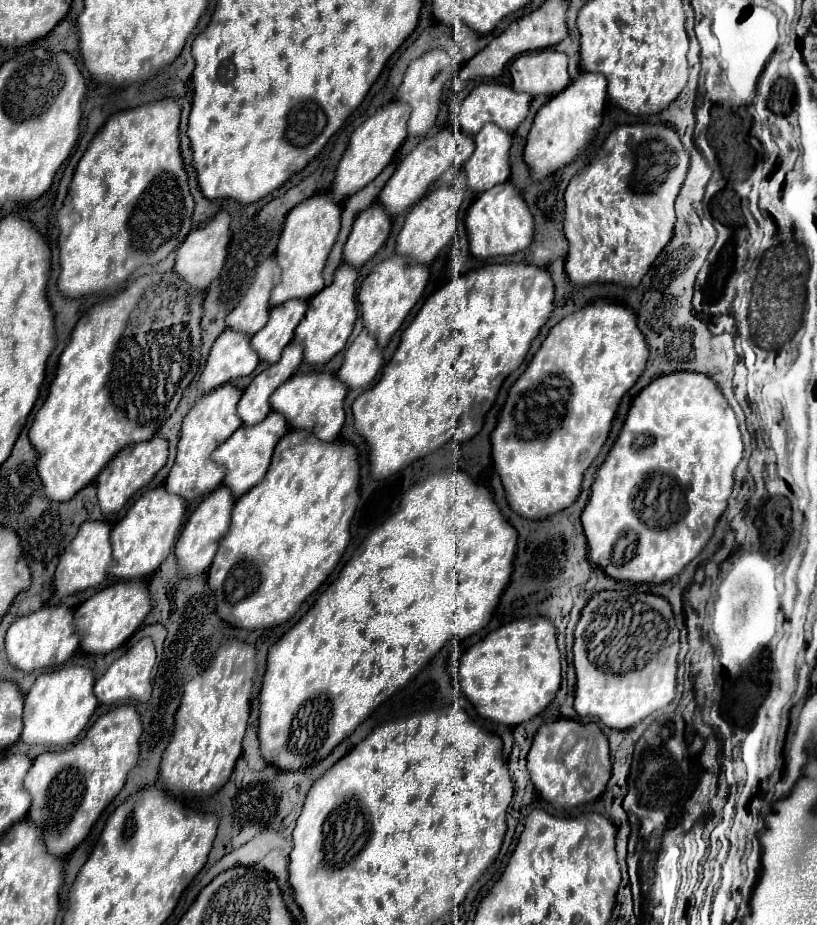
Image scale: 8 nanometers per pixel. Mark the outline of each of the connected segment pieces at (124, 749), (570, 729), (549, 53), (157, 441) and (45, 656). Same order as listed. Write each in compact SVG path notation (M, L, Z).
M126 704L102 714L78 744L60 752L44 752L34 760L24 780L24 790L32 796L28 818L40 830L52 856L64 858L78 848L102 810L124 788L128 772L138 762L140 734L140 716L134 706Z
M566 718L542 724L534 734L526 768L536 790L554 808L572 808L584 802L592 802L604 792L612 774L608 738L596 724L582 724Z
M546 48L540 52L520 54L512 66L512 88L530 96L554 96L570 84L568 56L564 52Z
M154 436L148 442L140 442L120 450L98 476L98 506L102 508L102 512L118 512L120 508L124 508L124 504L156 476L156 472L166 464L166 460L168 440L164 440L162 436Z
M44 606L28 616L18 618L6 632L6 654L12 666L22 672L46 670L64 664L78 648L80 638L72 626L72 610L68 606Z

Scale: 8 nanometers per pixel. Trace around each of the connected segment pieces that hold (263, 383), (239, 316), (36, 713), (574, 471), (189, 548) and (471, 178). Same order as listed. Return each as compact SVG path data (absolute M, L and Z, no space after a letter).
M290 342L282 352L280 362L260 372L250 382L250 386L244 390L238 402L238 416L244 422L244 426L254 426L268 416L268 412L272 410L268 398L282 382L286 382L296 372L300 362L302 362L302 346Z
M268 258L256 272L256 278L240 304L226 316L226 326L238 332L244 332L248 336L254 336L268 320L270 312L270 292L272 286L280 282L280 266L274 258Z
M66 666L56 672L44 672L36 678L24 704L24 730L20 740L26 744L70 746L78 740L94 714L98 702L92 694L94 674L84 666Z
M596 300L564 316L546 336L524 374L508 392L500 420L492 432L492 462L506 490L510 508L528 520L548 518L568 508L580 492L582 476L604 446L622 396L632 388L648 360L644 334L636 330L632 310L610 300Z
M220 486L208 498L204 498L202 504L192 512L192 516L188 518L188 522L176 542L176 552L174 552L180 576L198 576L208 570L222 536L228 532L232 506L234 506L232 492L226 486Z
M484 126L476 136L476 150L466 162L466 180L468 186L482 194L496 184L502 184L510 176L508 152L510 152L510 134L498 126Z

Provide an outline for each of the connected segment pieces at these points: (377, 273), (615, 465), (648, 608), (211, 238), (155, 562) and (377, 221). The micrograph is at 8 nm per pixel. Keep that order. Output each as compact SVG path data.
M392 256L384 262L380 262L362 282L360 292L358 292L358 302L360 302L360 312L362 312L362 322L368 334L376 340L380 348L384 348L390 338L398 332L418 298L422 296L426 282L428 282L428 268L426 266L410 266L404 258Z
M672 372L672 374L664 374L664 376L656 378L656 380L652 380L652 384L648 384L634 398L632 408L630 408L630 412L626 416L626 422L622 426L622 432L620 432L616 444L612 446L608 458L604 460L604 464L596 472L596 480L592 484L588 506L582 512L582 526L584 526L586 540L588 540L590 560L596 566L600 566L608 576L612 576L616 580L662 584L662 582L678 576L682 572L682 568L688 562L692 562L700 554L704 544L710 540L710 526L712 526L712 534L714 534L716 522L722 516L722 512L726 510L728 496L732 494L734 470L736 470L738 462L742 460L742 450L744 450L744 446L742 446L742 438L740 438L740 430L738 430L738 422L736 422L734 410L728 406L724 394L720 392L718 384L712 378L708 378L706 374L700 374L700 372Z
M602 590L596 592L582 610L574 628L574 668L576 668L576 700L574 708L580 716L596 716L606 726L628 730L652 712L666 708L676 696L676 658L680 650L678 628L668 600L638 590Z
M222 210L208 224L192 230L188 238L180 244L180 248L176 250L176 266L174 266L176 274L180 274L180 278L190 286L206 290L224 266L224 258L228 254L228 242L230 242L230 216L228 212Z
M164 486L146 490L128 510L128 514L112 528L112 564L110 574L118 578L148 578L158 570L164 558L170 554L176 534L184 518L184 500L176 494L168 494Z
M374 204L368 210L360 212L344 244L344 262L354 268L364 266L364 262L370 260L386 242L390 226L390 216L384 214L384 208L380 204Z

